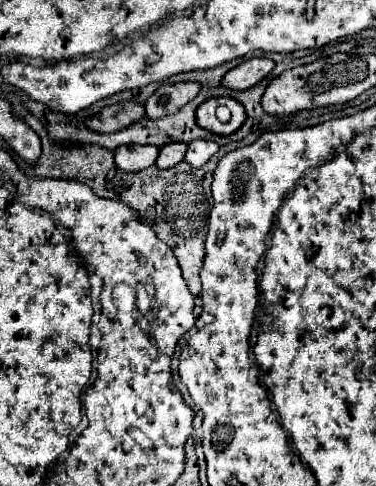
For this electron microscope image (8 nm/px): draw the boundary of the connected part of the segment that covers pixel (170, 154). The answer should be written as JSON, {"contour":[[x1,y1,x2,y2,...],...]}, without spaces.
{"contour":[[169,143,169,145,163,145,161,151,159,151,159,157,157,157,155,165,157,165,159,169,175,167,177,163,183,161,185,151,187,151,187,145,185,145,185,143]]}

